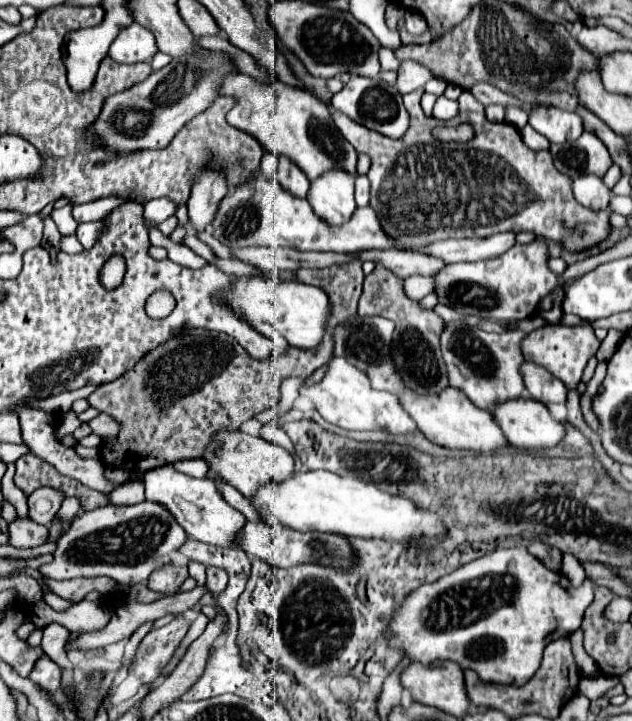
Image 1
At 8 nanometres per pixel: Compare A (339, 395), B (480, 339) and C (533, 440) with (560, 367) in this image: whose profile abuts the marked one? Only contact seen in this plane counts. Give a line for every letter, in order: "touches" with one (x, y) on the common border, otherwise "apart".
A: apart
B: touches (521, 348)
C: apart

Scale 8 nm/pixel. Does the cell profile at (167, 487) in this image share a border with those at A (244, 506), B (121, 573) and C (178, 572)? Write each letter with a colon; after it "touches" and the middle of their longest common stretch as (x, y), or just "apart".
A: touches (228, 502)
B: touches (171, 513)
C: apart

